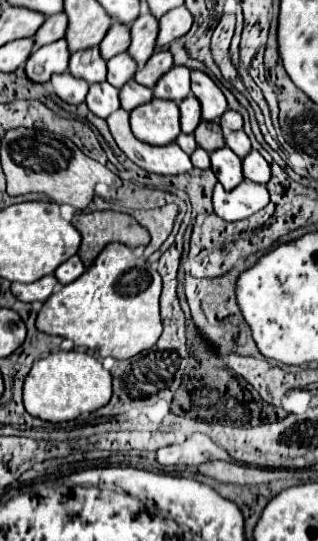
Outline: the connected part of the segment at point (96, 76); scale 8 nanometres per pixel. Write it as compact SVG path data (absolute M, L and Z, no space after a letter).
M87 48L83 52L71 54L69 60L69 72L75 78L81 78L89 84L103 82L107 76L107 62L99 56L99 48Z

